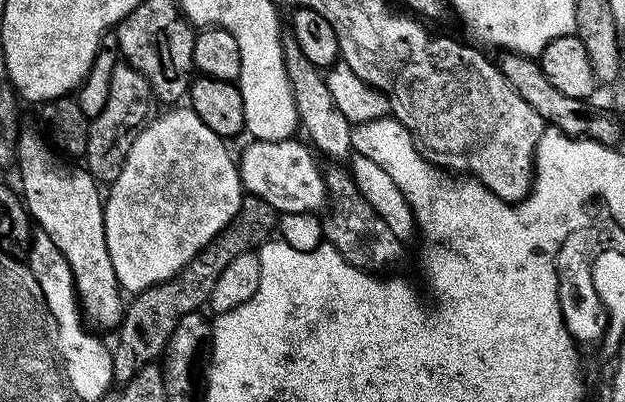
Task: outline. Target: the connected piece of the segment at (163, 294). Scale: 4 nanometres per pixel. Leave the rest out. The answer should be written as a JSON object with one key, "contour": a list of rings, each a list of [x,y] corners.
{"contour":[[[245,195],[239,214],[185,268],[169,280],[150,286],[145,292],[135,293],[127,301],[123,319],[118,325],[120,341],[114,344],[112,353],[115,379],[123,382],[134,378],[147,364],[159,361],[170,334],[174,334],[174,326],[178,326],[186,314],[201,311],[211,301],[212,291],[214,286],[218,286],[222,270],[226,270],[226,266],[230,266],[238,254],[256,252],[267,244],[273,239],[277,228],[276,208],[262,198]]]}

